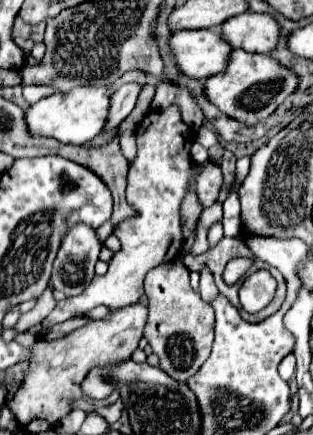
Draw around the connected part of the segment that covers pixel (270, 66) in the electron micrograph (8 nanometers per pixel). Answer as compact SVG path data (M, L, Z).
M235 49L231 53L227 69L205 81L205 93L225 115L235 117L245 125L255 125L267 119L273 113L273 109L277 109L285 101L285 97L289 97L291 91L295 91L297 85L297 75L289 67L275 63L271 55Z

